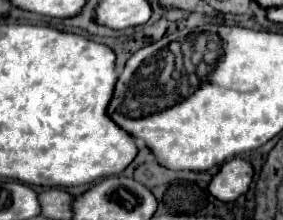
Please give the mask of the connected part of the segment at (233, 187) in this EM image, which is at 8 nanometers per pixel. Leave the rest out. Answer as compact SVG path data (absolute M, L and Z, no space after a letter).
M232 159L226 161L210 183L210 195L220 201L236 201L240 195L248 193L254 179L254 167L250 161Z

